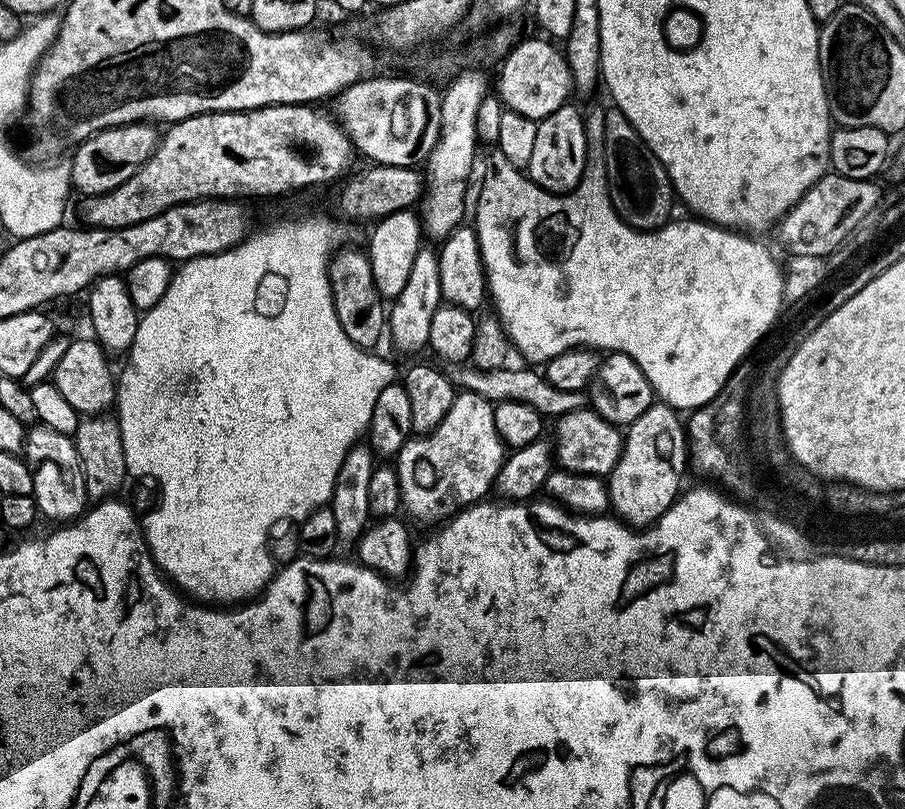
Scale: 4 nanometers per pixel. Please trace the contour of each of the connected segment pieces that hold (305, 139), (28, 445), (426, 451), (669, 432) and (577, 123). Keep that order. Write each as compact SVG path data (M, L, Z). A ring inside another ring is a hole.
M272 104L268 108L252 108L249 112L203 112L185 120L175 121L168 133L159 137L154 154L143 164L139 172L135 172L126 183L118 186L105 196L90 196L83 201L84 216L87 223L94 228L121 228L142 222L146 218L154 218L154 214L162 214L175 204L185 204L191 200L211 200L213 198L245 198L244 196L280 196L283 192L296 192L299 188L312 188L315 184L328 184L331 180L339 181L345 175L344 167L354 157L352 139L344 132L339 123L327 111L319 112L319 107L306 104Z
M37 423L35 426L27 429L24 437L22 456L28 467L32 469L31 497L35 500L37 513L41 517L45 516L48 520L60 520L56 522L72 522L84 515L90 501L86 494L84 475L82 474L82 466L78 458L76 441L72 436L62 434L58 430L50 430L50 426Z
M460 392L454 398L454 406L450 406L450 411L446 413L446 418L442 418L442 422L438 422L438 426L434 431L413 435L404 443L402 450L396 453L394 457L394 467L396 470L396 477L398 478L398 486L400 487L400 503L405 513L408 511L410 515L417 516L420 520L436 520L435 522L443 522L449 519L453 514L459 512L460 509L485 499L484 494L488 490L489 492L491 491L496 476L500 472L500 467L502 467L506 459L505 442L498 434L498 426L494 426L493 407L493 401L482 398L478 394L474 394L473 392Z
M652 403L646 414L627 425L620 461L606 477L611 511L637 530L653 524L681 495L680 472L672 461L672 455L683 457L686 452L686 424L680 416L669 404Z
M575 103L563 104L554 114L546 114L538 122L538 135L534 141L534 151L526 169L529 180L547 192L563 194L578 186L588 166L590 138L584 132L584 112L576 109Z

